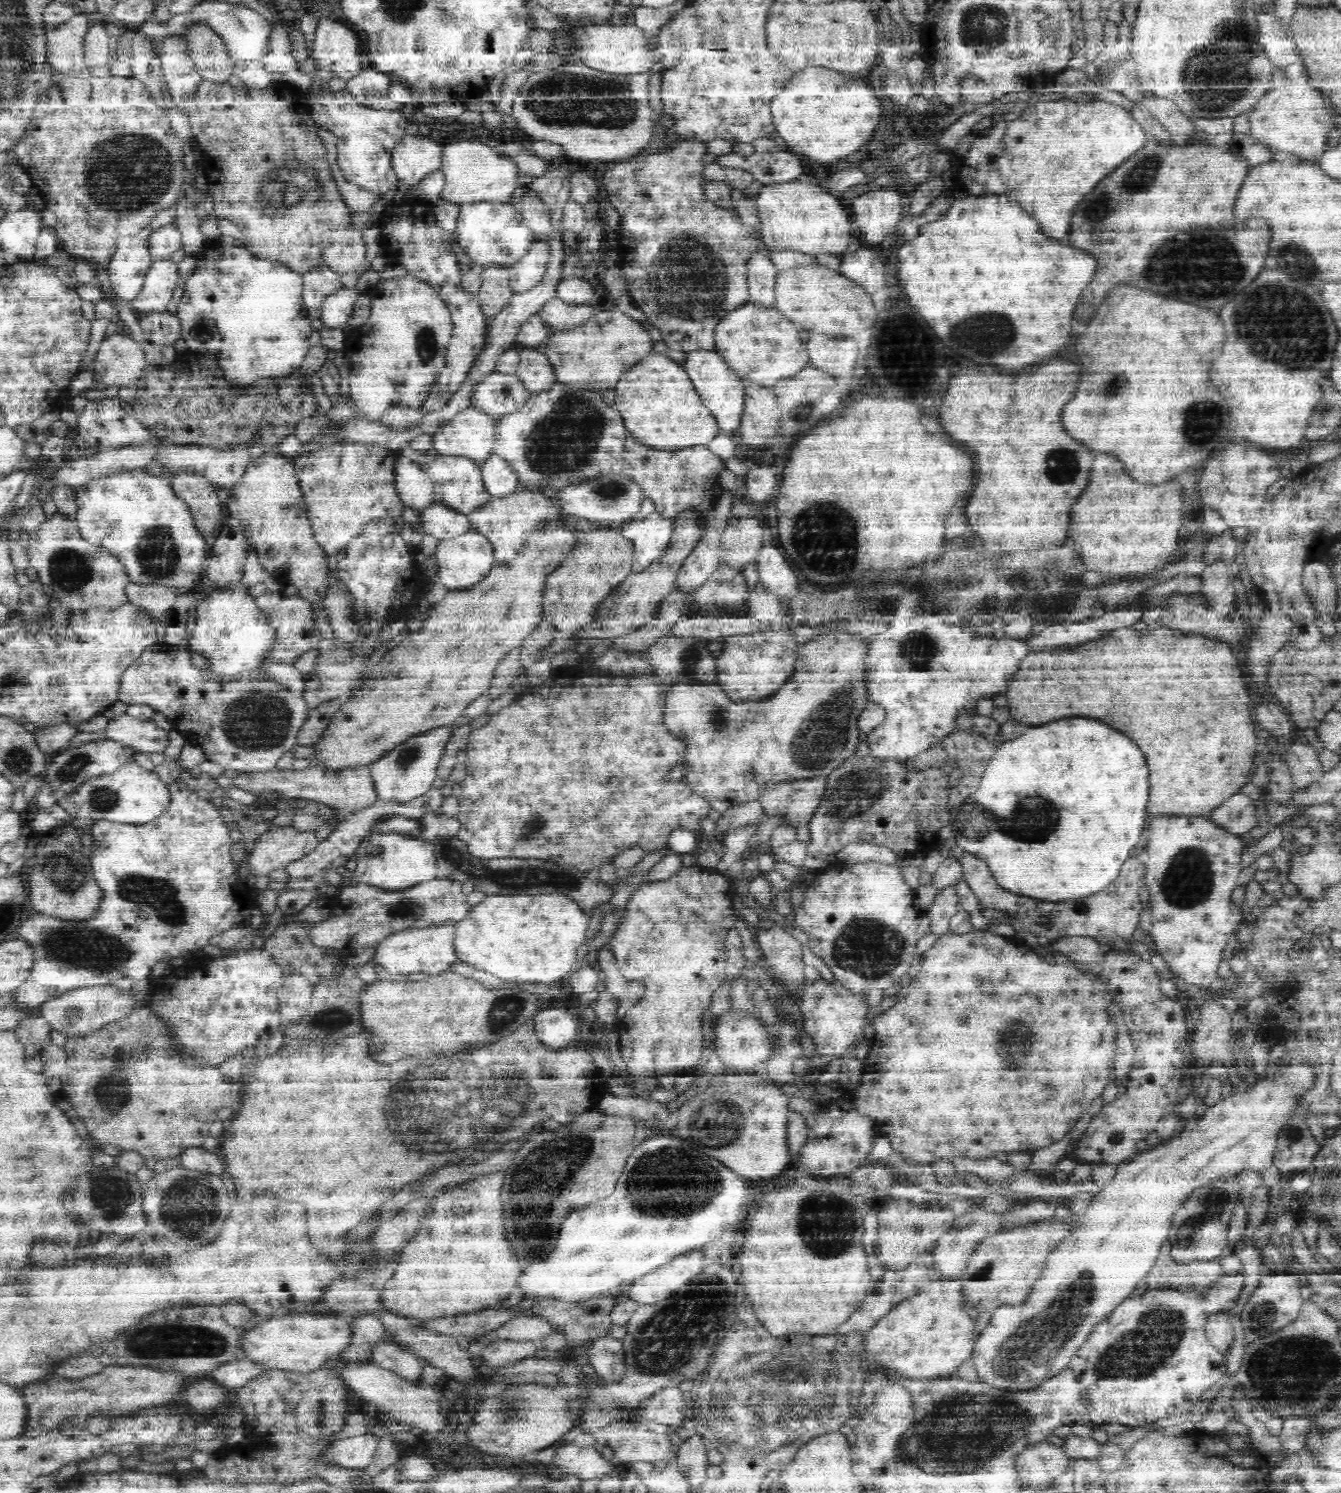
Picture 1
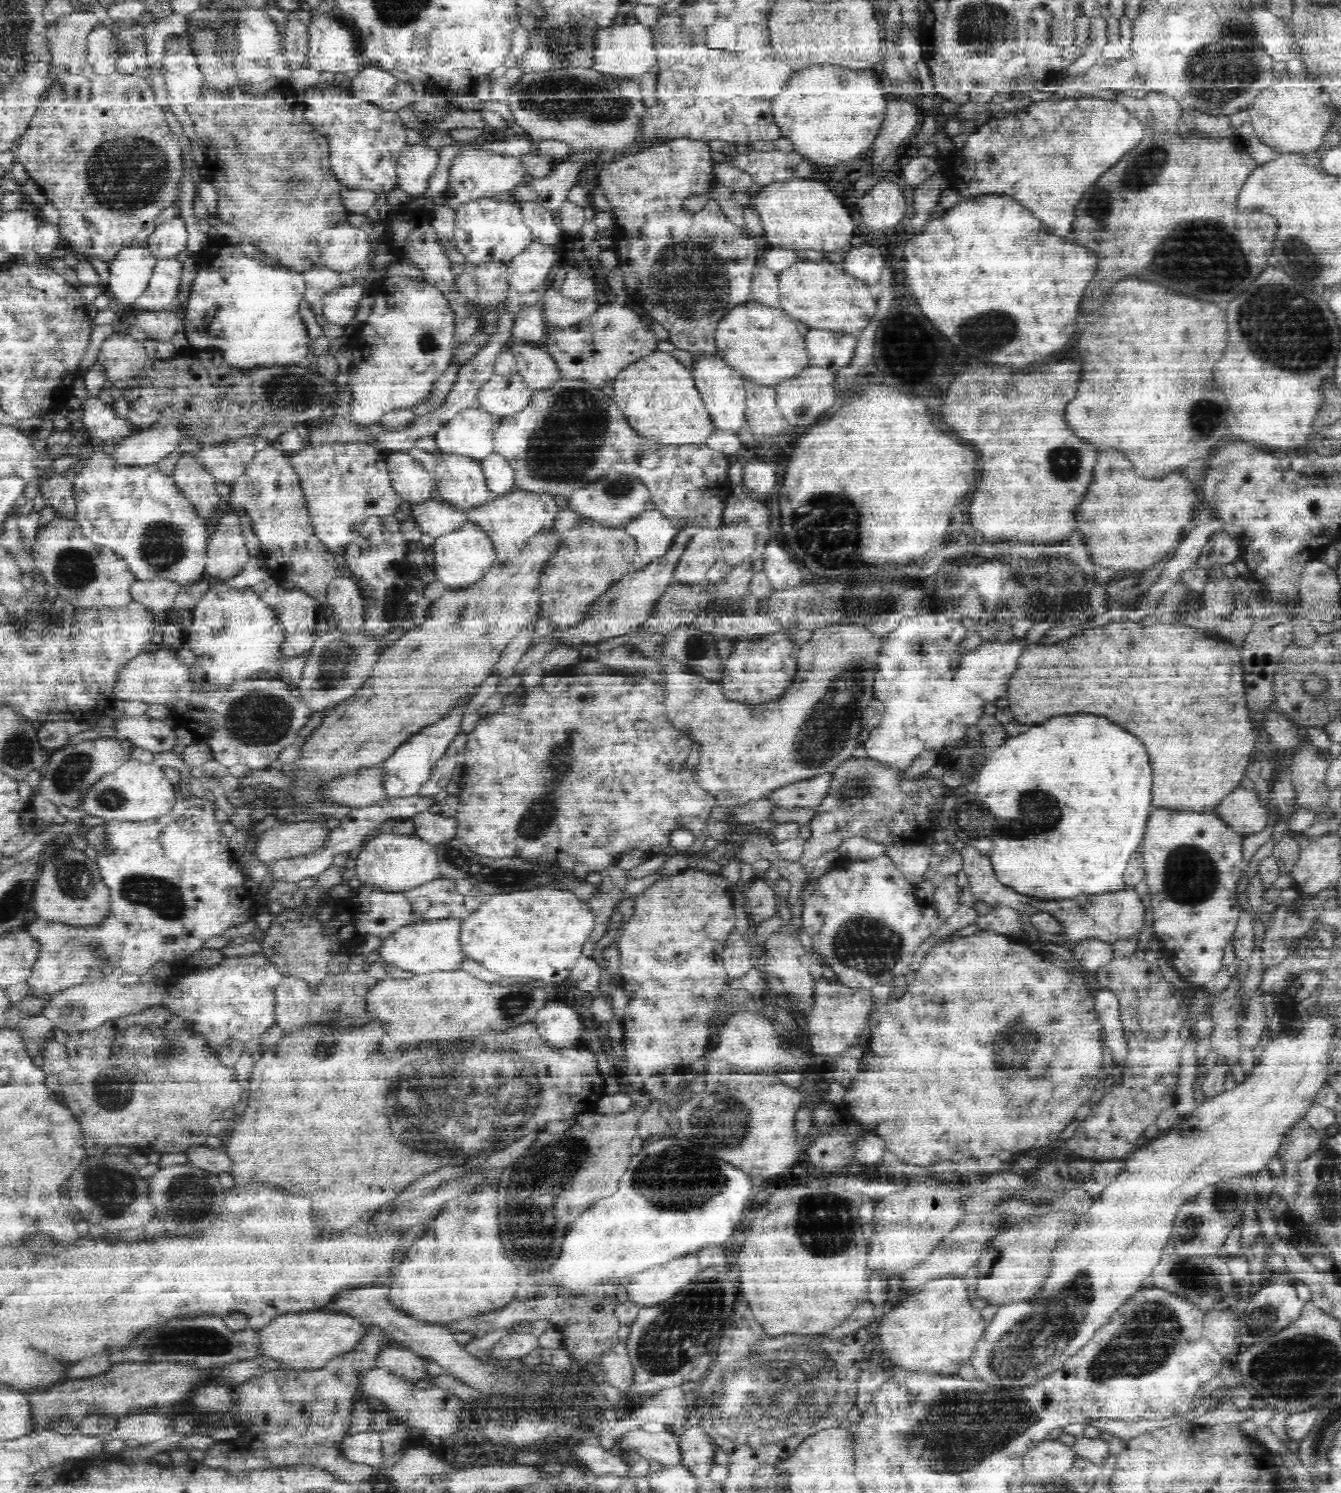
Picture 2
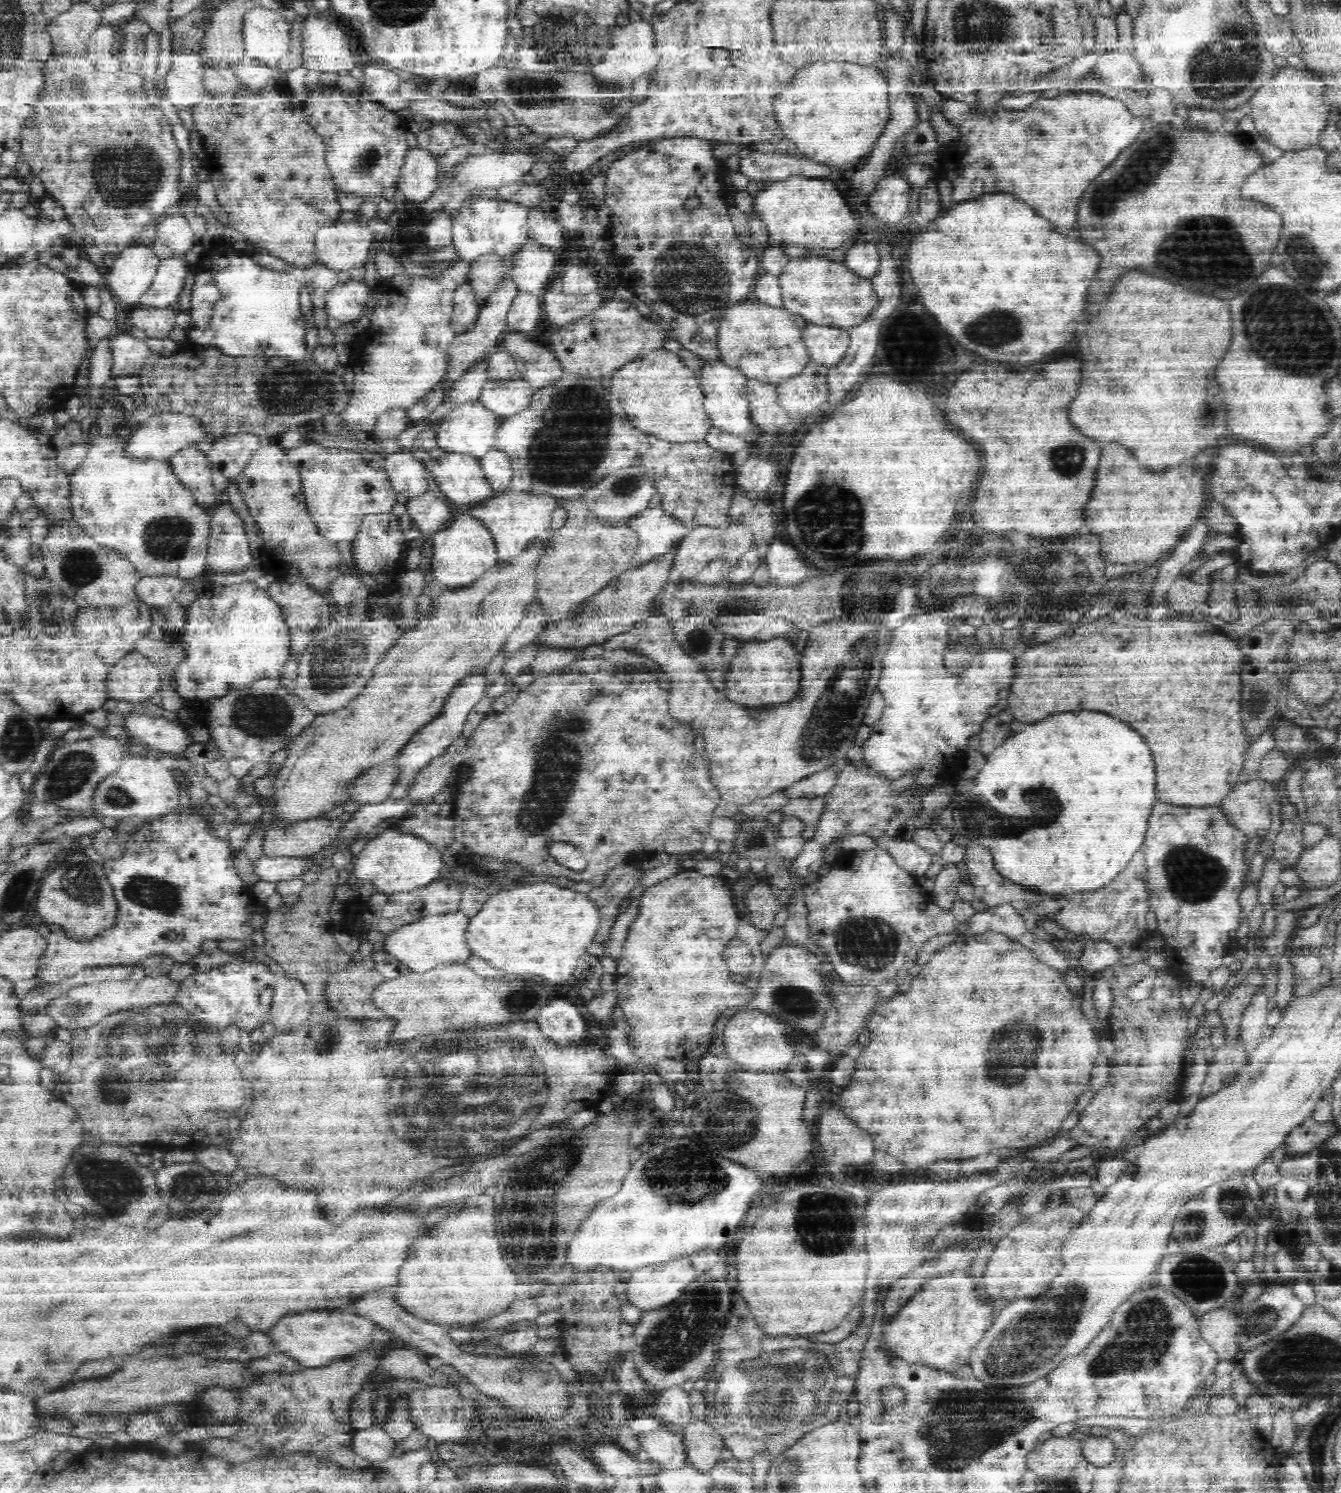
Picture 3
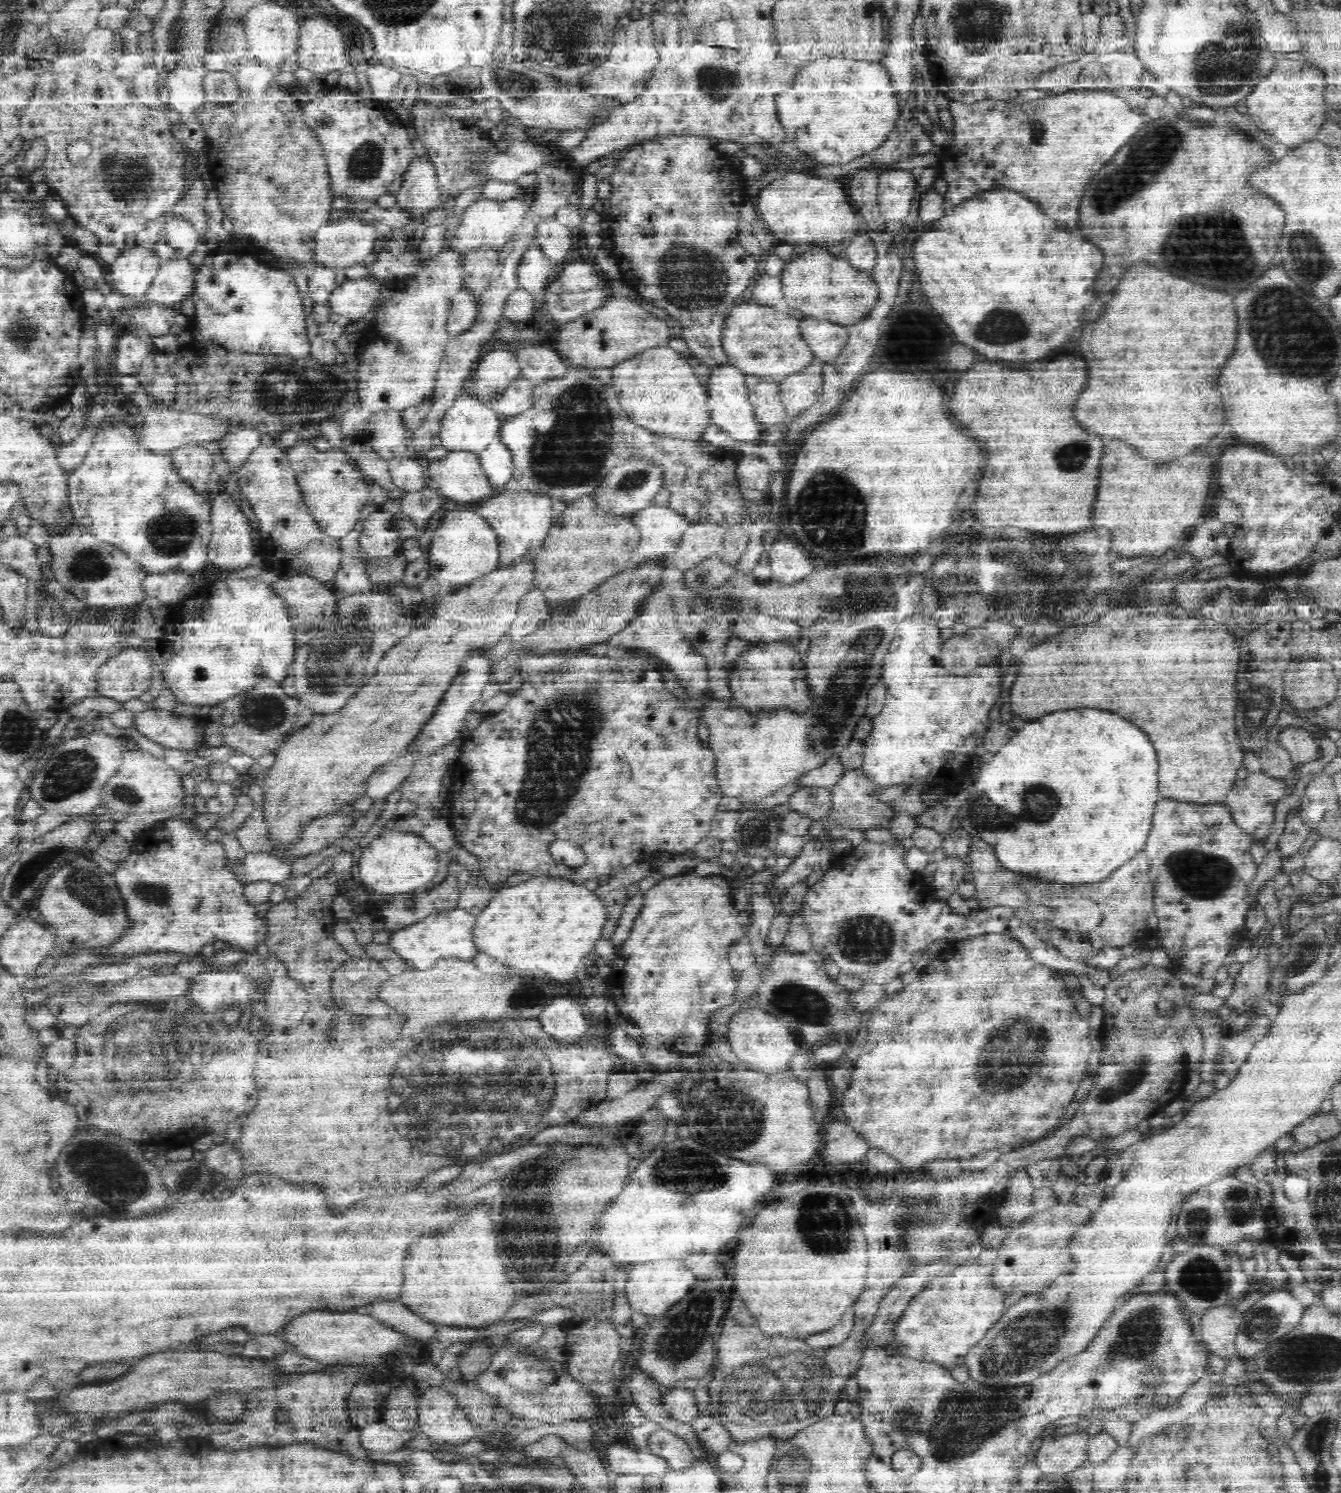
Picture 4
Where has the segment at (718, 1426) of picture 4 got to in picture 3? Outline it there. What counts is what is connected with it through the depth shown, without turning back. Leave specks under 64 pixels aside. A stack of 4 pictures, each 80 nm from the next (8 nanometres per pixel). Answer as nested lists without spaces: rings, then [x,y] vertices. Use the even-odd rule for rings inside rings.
[[[704,1418],[684,1426],[683,1439],[690,1464],[698,1470],[711,1470],[727,1454],[724,1434]]]

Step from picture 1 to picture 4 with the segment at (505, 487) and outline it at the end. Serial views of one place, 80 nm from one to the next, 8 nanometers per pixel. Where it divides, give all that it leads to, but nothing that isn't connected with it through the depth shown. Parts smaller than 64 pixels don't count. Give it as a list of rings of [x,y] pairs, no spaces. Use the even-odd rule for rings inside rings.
[[[499,434],[493,436],[490,444],[479,452],[479,459],[495,491],[504,489],[514,474],[513,454]]]

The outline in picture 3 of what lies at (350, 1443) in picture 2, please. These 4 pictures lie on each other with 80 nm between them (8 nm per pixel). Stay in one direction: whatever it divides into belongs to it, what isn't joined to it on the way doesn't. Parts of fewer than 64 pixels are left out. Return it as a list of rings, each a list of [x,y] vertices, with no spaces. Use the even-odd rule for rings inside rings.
[[[375,1423],[364,1430],[357,1430],[352,1440],[352,1447],[364,1458],[377,1461],[392,1457],[392,1452],[399,1442],[400,1440],[386,1432],[384,1427],[380,1428]]]

